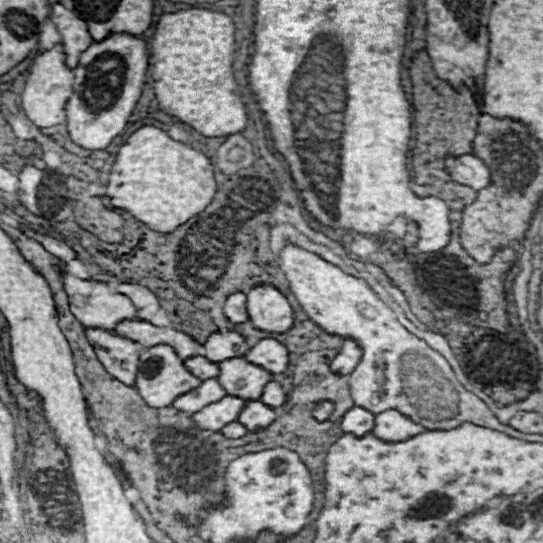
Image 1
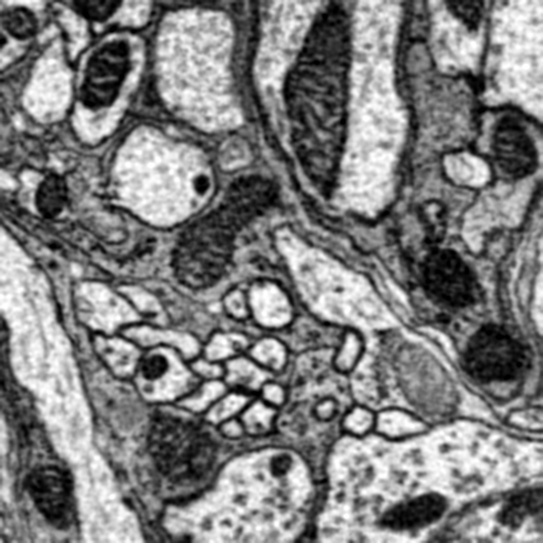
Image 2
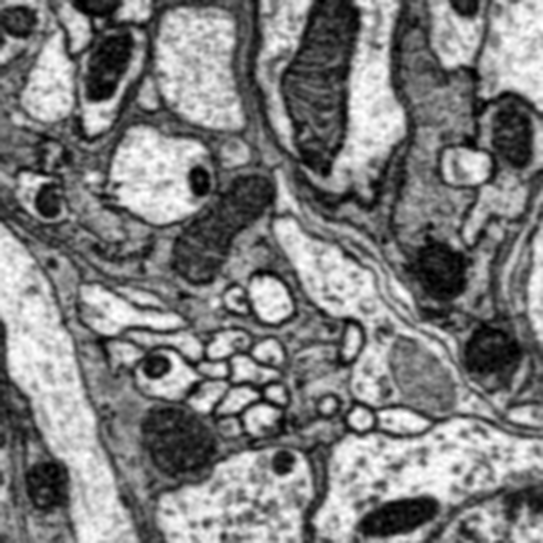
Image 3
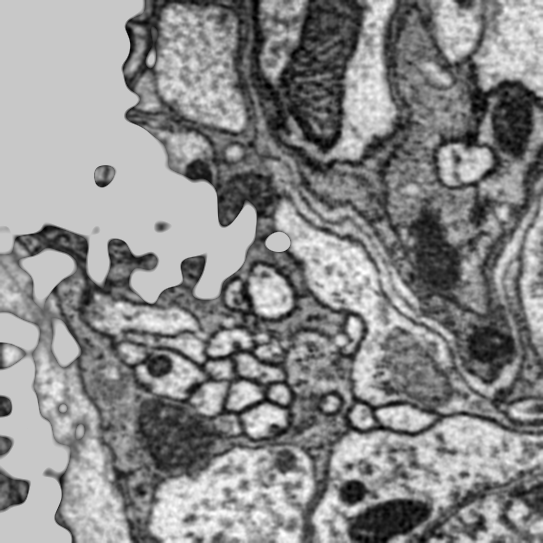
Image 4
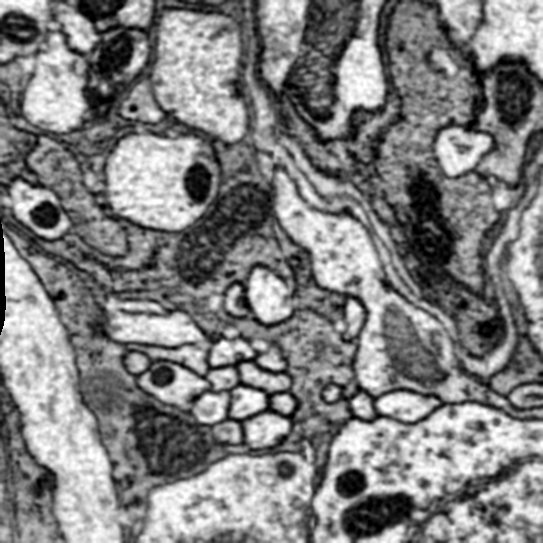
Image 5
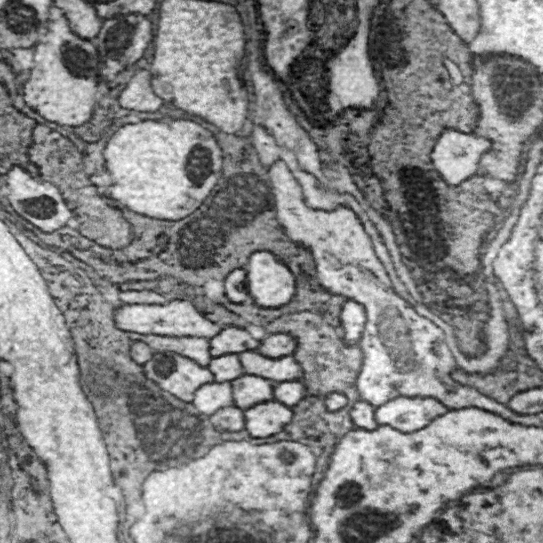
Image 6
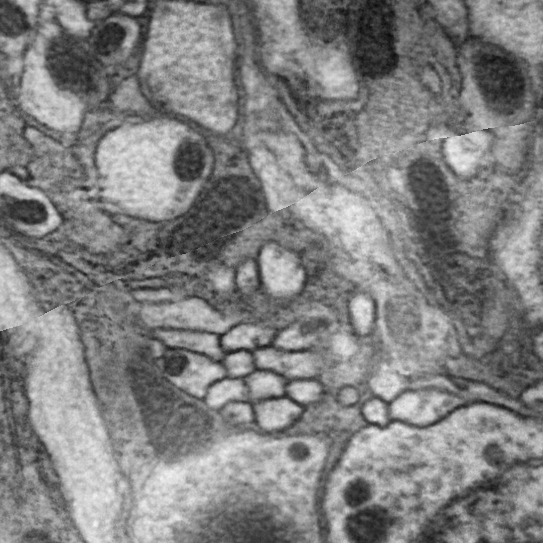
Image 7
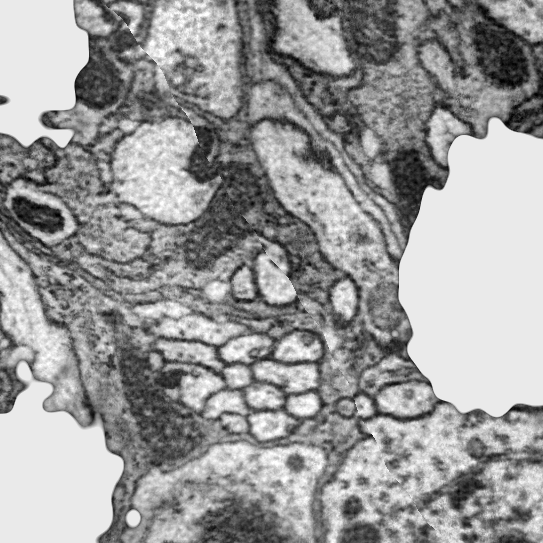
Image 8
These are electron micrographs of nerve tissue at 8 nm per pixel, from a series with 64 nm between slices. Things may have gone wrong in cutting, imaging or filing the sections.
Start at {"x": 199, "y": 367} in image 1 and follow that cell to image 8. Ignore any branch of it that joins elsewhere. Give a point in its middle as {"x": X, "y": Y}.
{"x": 237, "y": 376}

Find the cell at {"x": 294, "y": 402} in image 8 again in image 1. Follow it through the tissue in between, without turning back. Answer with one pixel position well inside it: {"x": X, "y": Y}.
{"x": 273, "y": 393}

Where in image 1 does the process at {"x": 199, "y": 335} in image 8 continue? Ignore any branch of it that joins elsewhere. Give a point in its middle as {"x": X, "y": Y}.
{"x": 93, "y": 303}

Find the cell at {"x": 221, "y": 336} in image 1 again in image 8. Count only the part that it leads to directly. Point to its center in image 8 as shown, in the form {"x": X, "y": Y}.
{"x": 248, "y": 348}

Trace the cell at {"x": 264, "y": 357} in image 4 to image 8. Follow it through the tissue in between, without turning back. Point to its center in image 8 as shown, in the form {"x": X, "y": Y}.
{"x": 299, "y": 347}

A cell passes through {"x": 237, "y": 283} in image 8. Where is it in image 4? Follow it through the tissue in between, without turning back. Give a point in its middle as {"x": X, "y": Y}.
{"x": 234, "y": 295}

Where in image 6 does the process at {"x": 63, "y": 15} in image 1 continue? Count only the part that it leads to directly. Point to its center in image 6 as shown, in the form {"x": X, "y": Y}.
{"x": 83, "y": 20}

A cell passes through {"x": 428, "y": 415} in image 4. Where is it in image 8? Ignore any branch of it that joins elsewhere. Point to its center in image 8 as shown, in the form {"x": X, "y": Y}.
{"x": 407, "y": 400}

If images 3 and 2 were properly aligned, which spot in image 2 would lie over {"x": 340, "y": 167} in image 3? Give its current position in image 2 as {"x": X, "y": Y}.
{"x": 340, "y": 167}

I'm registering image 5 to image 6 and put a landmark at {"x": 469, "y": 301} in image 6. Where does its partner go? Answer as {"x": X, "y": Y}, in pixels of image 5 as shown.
{"x": 469, "y": 291}

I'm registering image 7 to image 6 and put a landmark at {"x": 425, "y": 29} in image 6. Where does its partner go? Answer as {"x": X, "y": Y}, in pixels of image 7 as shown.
{"x": 415, "y": 33}

